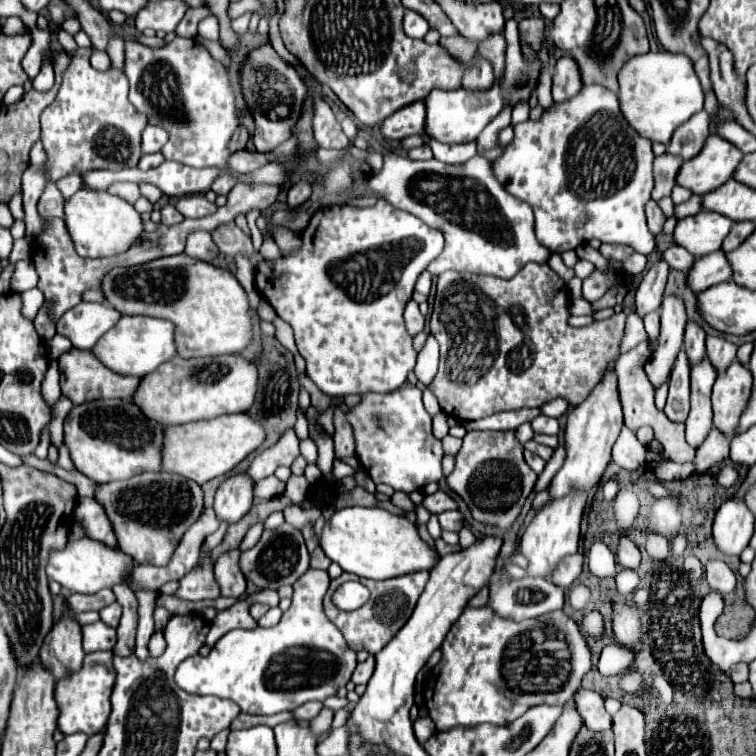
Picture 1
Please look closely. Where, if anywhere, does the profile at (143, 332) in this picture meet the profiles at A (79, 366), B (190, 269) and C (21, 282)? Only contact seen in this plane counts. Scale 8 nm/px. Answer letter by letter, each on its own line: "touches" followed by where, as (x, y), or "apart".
A: touches (112, 368)
B: touches (162, 319)
C: apart

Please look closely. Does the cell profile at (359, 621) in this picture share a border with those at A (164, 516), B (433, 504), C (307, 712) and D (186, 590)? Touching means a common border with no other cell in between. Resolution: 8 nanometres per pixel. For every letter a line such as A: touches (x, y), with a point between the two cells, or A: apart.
A: apart
B: apart
C: apart
D: apart

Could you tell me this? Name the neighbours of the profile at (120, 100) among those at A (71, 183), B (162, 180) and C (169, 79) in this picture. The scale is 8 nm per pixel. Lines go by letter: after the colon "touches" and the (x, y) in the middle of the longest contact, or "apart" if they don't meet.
A: touches (68, 174)
B: touches (124, 168)
C: touches (132, 103)

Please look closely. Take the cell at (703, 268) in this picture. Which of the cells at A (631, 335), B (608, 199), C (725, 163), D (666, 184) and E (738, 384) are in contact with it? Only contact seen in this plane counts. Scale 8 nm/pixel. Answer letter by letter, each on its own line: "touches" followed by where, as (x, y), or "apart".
A: apart
B: apart
C: apart
D: apart
E: apart

